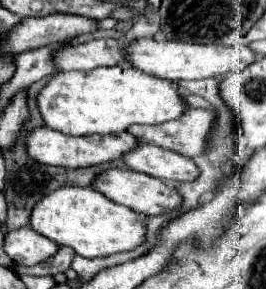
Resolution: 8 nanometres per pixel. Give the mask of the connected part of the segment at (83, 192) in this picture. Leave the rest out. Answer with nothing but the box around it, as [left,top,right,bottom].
[31,187,145,259]

